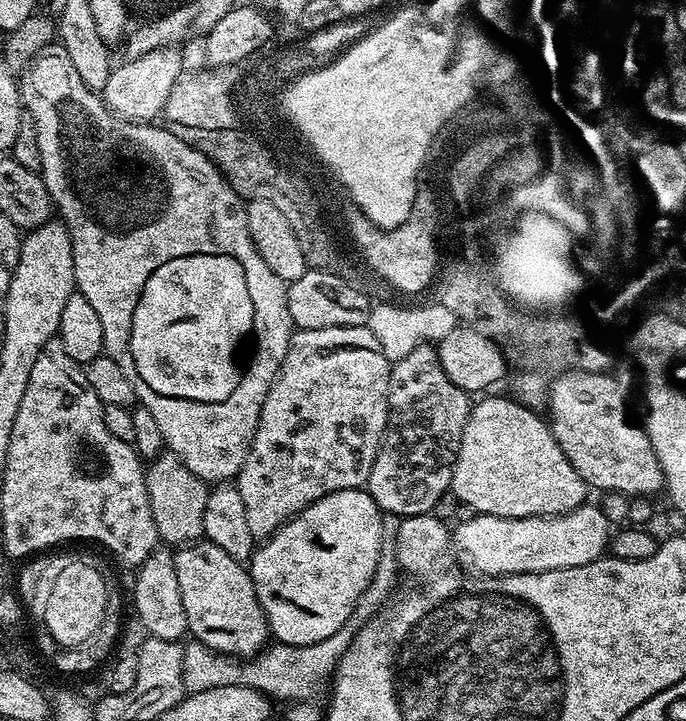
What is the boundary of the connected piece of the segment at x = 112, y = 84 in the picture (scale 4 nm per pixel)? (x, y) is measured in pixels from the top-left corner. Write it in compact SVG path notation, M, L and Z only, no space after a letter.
M176 46L155 48L153 52L125 59L125 64L117 63L110 78L106 78L106 86L102 93L104 105L114 116L119 116L122 120L155 121L155 116L159 117L163 113L166 98L185 67L180 51Z

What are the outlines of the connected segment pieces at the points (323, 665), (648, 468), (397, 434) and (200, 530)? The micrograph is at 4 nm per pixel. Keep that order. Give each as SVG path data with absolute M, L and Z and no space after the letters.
M380 540L378 565L375 566L374 578L371 580L362 596L355 603L350 617L343 623L341 630L330 634L320 642L307 646L273 643L265 647L264 651L248 659L222 655L213 648L206 647L197 640L190 640L184 644L183 652L183 686L192 695L212 690L218 686L242 685L246 688L258 689L272 700L308 700L325 693L326 683L332 678L340 660L345 656L356 639L367 629L369 620L379 615L390 602L392 592L401 578L402 571L397 558L397 544L392 540Z
M587 370L561 374L548 390L546 416L562 454L578 470L589 489L601 488L604 492L621 492L624 498L652 498L656 491L664 488L664 475L648 435L643 427L628 417L624 405L624 392L619 384L607 373L590 373Z
M431 343L415 345L404 358L392 364L388 425L384 427L384 438L366 485L381 513L401 518L426 515L445 499L452 486L452 467L469 411L469 393L446 378L439 353Z
M161 454L151 461L144 473L144 481L150 498L150 510L157 537L168 546L173 546L172 544L183 546L199 541L204 535L204 515L209 485L198 479L177 456L171 454Z

